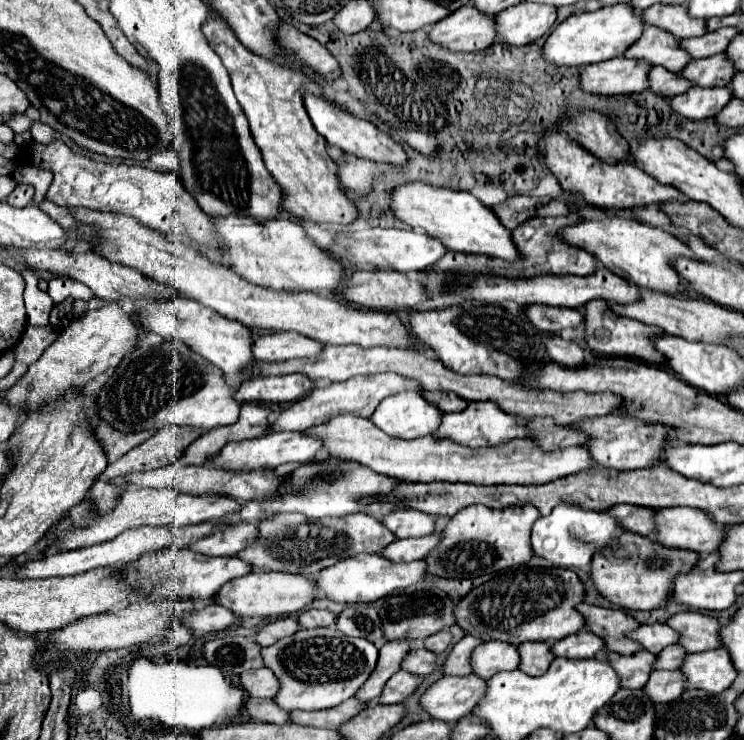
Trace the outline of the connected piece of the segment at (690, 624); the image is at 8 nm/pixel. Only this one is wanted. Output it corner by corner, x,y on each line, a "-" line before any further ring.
679,612
671,616
665,624
679,634
677,644
681,644
687,650
687,654
715,650
721,646
721,640
717,636
721,624
713,616
701,612

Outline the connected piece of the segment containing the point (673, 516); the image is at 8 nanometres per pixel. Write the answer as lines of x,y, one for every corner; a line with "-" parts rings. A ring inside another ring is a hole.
659,508
659,530
655,530
653,540
667,548
685,548
699,554
709,554
715,552
723,540
723,526
717,526
711,516
699,508

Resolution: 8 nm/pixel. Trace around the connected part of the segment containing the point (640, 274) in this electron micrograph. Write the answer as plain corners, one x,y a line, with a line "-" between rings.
615,216
615,218
605,218
605,220
583,220
575,226
563,228
561,234
565,242
587,250
599,262
603,262
605,268
609,268
611,272
623,276
625,280
641,288
671,294
671,296
683,296
685,292
685,286
679,280
673,260
679,256
695,258
695,254
685,242
677,240
673,234
661,228
653,228
635,220
625,220
625,218

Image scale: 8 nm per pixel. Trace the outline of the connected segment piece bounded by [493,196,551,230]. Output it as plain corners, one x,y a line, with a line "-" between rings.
511,196
503,204
497,204
493,212
503,222
505,228
515,230
519,224
527,222
531,216
535,216
535,210
539,206
549,204
551,198
529,198
529,196

